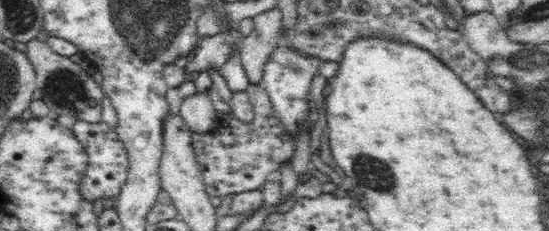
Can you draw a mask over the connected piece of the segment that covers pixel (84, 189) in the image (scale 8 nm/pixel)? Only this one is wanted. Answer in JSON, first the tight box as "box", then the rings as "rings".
{"box":[71,119,129,202],"rings":[[[76,119],[71,130],[84,146],[87,157],[89,157],[89,166],[81,180],[81,197],[85,201],[91,202],[97,199],[117,200],[121,188],[128,178],[129,166],[127,149],[118,137],[118,133],[110,129],[107,123],[85,123],[79,119]]]}

